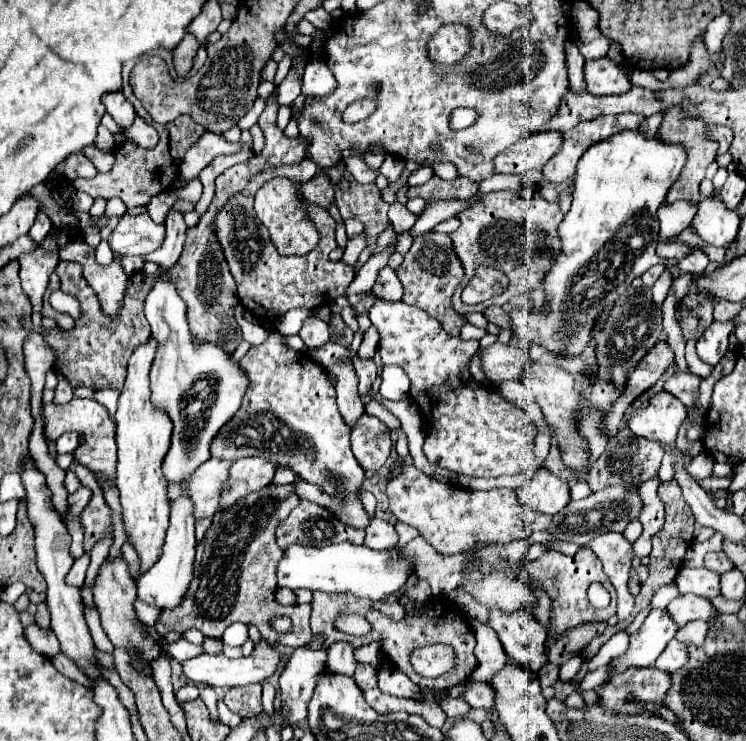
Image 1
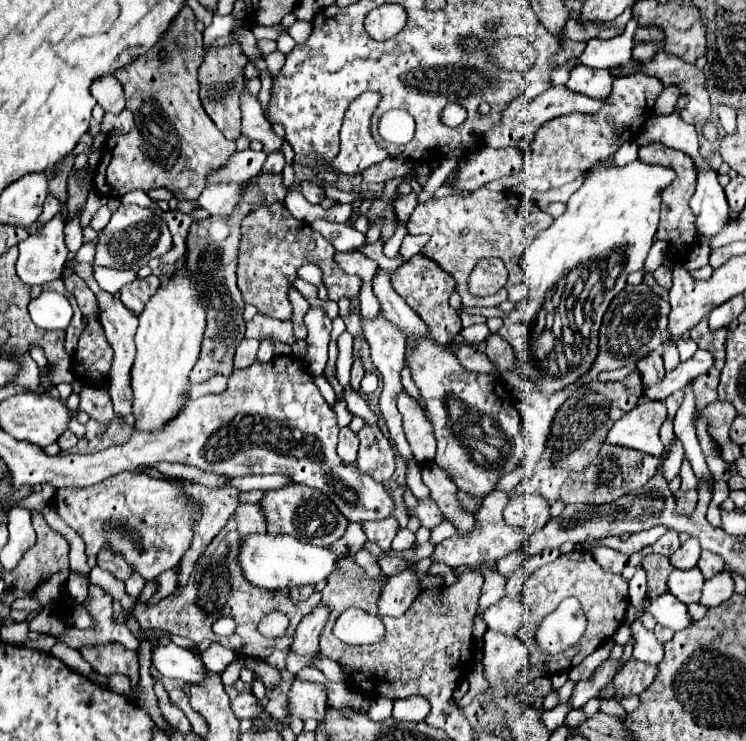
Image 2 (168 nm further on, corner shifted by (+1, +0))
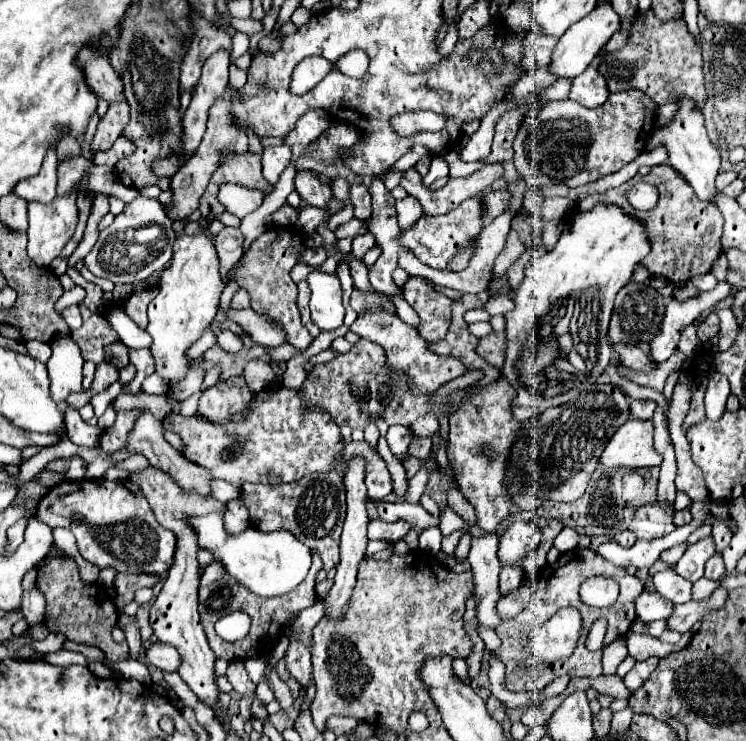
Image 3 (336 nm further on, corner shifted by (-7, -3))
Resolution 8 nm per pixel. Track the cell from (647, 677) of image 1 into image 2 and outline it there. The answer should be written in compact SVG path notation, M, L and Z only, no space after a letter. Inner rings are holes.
M632 660L628 662L616 676L614 676L614 688L616 688L616 698L626 698L634 694L642 694L656 678L658 668L652 668L644 662Z

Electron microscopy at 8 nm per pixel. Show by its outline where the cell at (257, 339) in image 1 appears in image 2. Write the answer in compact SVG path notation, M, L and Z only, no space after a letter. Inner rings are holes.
M272 336L262 338L260 340L260 350L258 350L258 360L268 362L268 360L274 358L274 354L276 354L276 338L272 338Z

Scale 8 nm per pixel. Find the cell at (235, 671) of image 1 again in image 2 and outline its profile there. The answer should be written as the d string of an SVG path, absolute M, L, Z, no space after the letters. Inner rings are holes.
M176 644L154 648L152 650L152 666L162 676L180 680L184 684L202 682L204 674L208 672L204 662L196 654L184 650L180 646L176 646Z

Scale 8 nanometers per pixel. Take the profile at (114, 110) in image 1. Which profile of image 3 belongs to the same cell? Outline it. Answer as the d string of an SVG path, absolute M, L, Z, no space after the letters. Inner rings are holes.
M80 49L78 65L84 69L88 85L106 101L118 101L124 97L124 83L112 69L108 57L100 57L94 49Z

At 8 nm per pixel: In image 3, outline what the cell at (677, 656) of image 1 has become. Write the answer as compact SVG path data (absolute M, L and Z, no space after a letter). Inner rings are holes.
M687 631L681 637L681 641L677 644L662 643L656 637L650 635L628 635L628 655L632 655L636 661L644 661L648 657L664 657L668 653L672 653L687 647L690 643L693 634Z

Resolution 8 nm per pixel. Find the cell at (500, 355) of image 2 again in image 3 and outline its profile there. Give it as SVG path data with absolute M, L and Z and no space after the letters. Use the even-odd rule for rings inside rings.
M492 331L490 335L480 339L480 345L476 347L476 353L480 353L490 365L502 369L504 365L504 349L506 349L506 335L504 331Z

